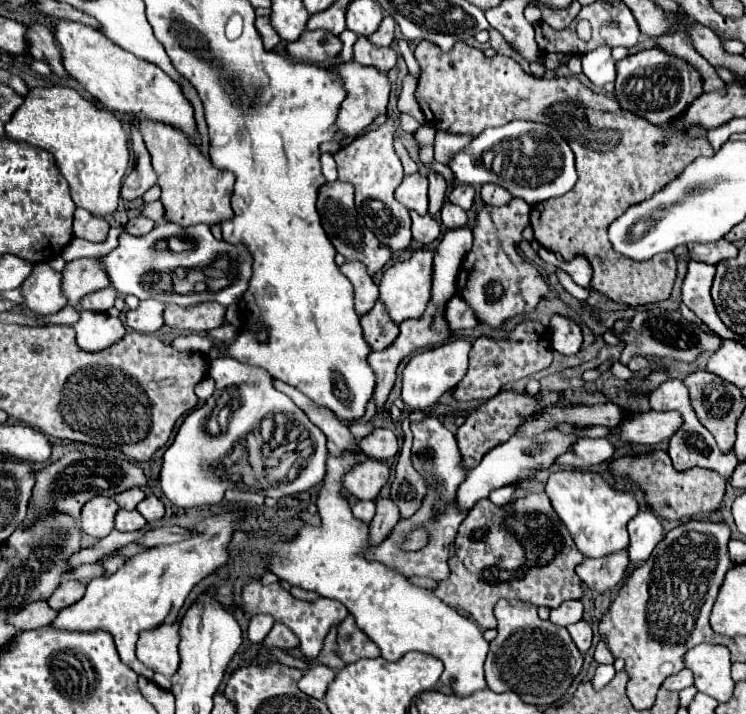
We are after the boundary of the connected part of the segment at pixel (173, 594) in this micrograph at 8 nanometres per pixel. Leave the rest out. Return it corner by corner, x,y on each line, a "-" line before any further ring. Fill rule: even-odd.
223,513
197,523
193,527
195,533
187,541
137,553
111,577
93,579
87,585
83,599
61,609
49,627
83,633
103,629
111,633
123,663
127,663
135,673
143,675
145,679
151,679
153,671
145,671
145,667
135,657
135,641
139,631
155,629
157,625
169,625
177,619
179,609
183,607
189,591
205,575
227,563
227,543
231,541
231,533
239,525
239,519
241,513

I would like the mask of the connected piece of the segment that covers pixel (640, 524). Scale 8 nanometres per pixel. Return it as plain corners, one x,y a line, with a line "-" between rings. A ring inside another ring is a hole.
641,511
629,521
629,547
627,555
631,563
649,559
651,551
663,537
663,527
651,511

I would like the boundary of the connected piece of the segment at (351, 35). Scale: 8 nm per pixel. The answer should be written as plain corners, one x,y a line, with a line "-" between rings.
345,30
339,36
343,43
343,48
340,52
340,58
338,64
347,63
347,61
351,61
351,53
353,53
353,45
358,39
358,35
350,30

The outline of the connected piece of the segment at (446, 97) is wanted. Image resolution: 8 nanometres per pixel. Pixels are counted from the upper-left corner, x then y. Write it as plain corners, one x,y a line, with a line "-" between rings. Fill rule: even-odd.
421,41
421,43
415,47
415,59
417,59
419,67
421,67
421,75
419,75
419,83
417,83
415,97
417,97
417,101
419,101
419,105
421,105
421,111
425,113
427,123
433,125
437,131
449,131
449,133
457,133
457,135
473,135
473,137
477,137
477,135
479,135
483,129
487,129
487,127
501,127
501,125
505,125
505,123
509,123
509,121
513,121
513,119
523,119
523,121
545,123
545,125
555,127
557,131
563,133
563,139
569,143
571,151
575,153
575,167
577,167
577,175
579,175
579,179
577,179
575,187
573,187
569,193
565,193
565,195
561,195
561,197
547,199
547,201
543,203
543,211
541,211
541,215
539,215
539,205
535,205
535,207
531,209
531,227
533,227
533,231
535,231
535,239
537,239
545,249
549,249
549,251
553,251
553,253
561,253
565,261
571,261
575,255
585,255
585,257
591,261
591,265
593,265
593,281
591,281
593,289
605,293
609,299
613,299
613,301
617,301
617,303
625,303
625,305
631,305
631,307
633,307
633,305
657,303
657,301
663,301
663,299
669,297
671,287
673,287
673,281
675,281
675,255
673,255
673,253
661,253
661,255
651,257
651,261
635,263
635,261
631,261
631,259
627,259
627,257
623,257
623,255
619,255
619,253
615,253
615,251
611,249
611,243
609,243
609,239
607,239
607,227
609,227
611,221
615,221
617,217
621,217
621,215
623,215
631,205
637,205
637,203
641,203
641,201
653,197
653,195
655,195
657,191
661,191
669,181
677,179
677,177
685,171
685,167
691,165
697,157
701,157
701,155
707,155
707,157
713,155
713,149
711,149
711,145
709,145
707,139
693,139
693,141
691,141
689,135
673,133
673,131
669,131
667,127
655,127
655,125
647,123
643,117
637,117
637,115
633,115
633,113
629,113
629,111
623,111
623,109
619,107
617,99
609,99
607,95
593,93
591,89
587,89
585,85
581,85
575,77
535,79
535,77
531,77
529,73
525,73
525,71
521,69
521,65
519,65
515,59
511,59
511,57
503,57
503,55
495,55
495,57
489,59
489,57
483,55
481,49
469,47
467,43
455,43
451,51
441,53
435,45
431,45
431,41
-
663,139
667,139
667,143
663,143
661,147
657,147
657,143
663,141

